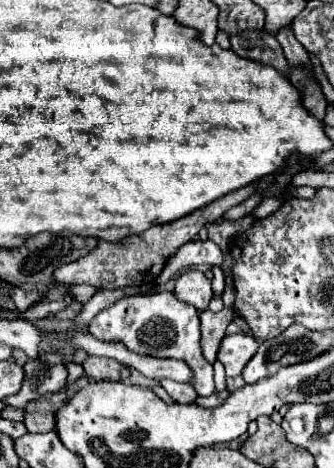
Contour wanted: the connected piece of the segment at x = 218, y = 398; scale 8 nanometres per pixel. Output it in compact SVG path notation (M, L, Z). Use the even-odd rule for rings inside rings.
M227 390L222 392L215 392L215 394L211 394L211 396L203 396L203 398L197 398L195 400L195 404L199 404L199 406L203 406L203 408L213 408L213 406L219 406L227 396L229 396L229 392Z

